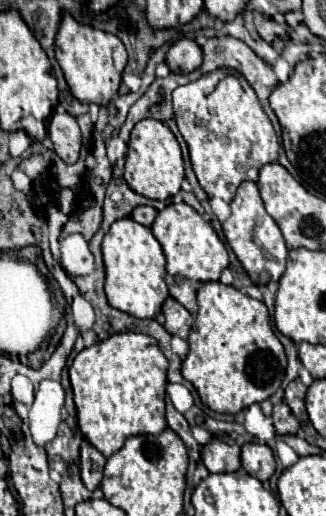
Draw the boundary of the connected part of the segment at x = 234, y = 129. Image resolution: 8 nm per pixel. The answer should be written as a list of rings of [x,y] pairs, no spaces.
[[[215,70],[211,74],[201,76],[199,80],[179,86],[173,92],[173,110],[175,110],[175,122],[177,128],[187,142],[189,156],[193,170],[197,174],[197,180],[201,188],[207,192],[209,198],[221,198],[225,202],[231,202],[235,198],[235,192],[241,182],[251,180],[255,182],[259,176],[259,170],[265,164],[277,162],[279,154],[279,140],[271,126],[271,120],[261,110],[261,104],[257,100],[257,94],[247,84],[247,80],[235,72],[235,70]]]

